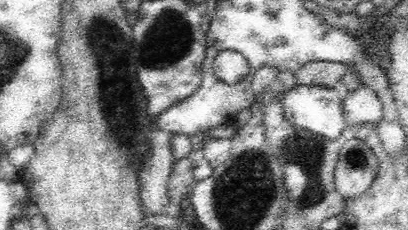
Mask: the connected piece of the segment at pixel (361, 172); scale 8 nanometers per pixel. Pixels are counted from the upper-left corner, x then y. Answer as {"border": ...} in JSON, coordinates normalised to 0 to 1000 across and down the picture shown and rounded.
{"border":[[[890,604],[836,613],[819,752],[824,830],[843,865],[890,843],[922,778],[929,700],[914,643]]]}

